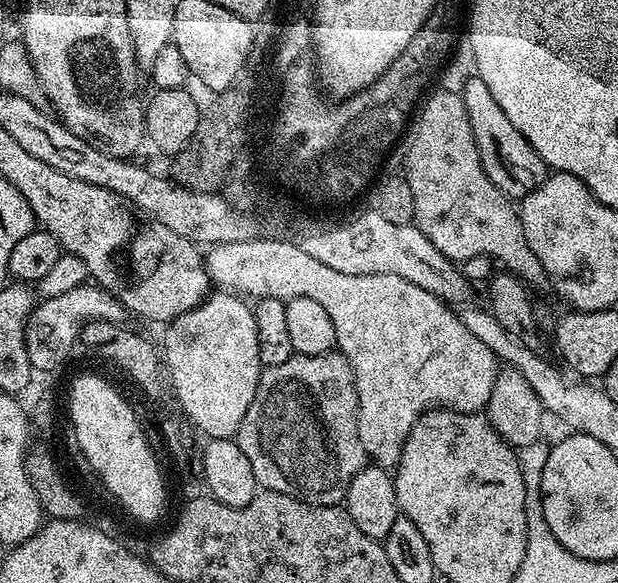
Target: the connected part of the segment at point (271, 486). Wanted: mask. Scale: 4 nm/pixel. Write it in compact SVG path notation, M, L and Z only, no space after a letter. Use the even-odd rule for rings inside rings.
M333 350L313 356L294 354L278 366L265 367L254 402L250 402L250 410L246 410L234 439L242 446L242 454L250 461L261 489L290 494L307 504L339 505L347 497L354 478L369 463L366 450L362 450L362 438L358 438L358 390L348 359Z

